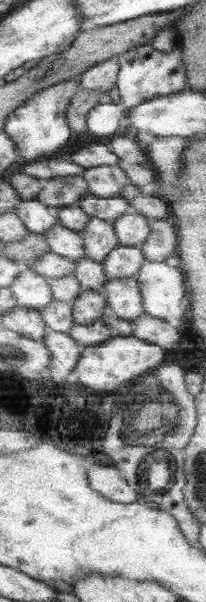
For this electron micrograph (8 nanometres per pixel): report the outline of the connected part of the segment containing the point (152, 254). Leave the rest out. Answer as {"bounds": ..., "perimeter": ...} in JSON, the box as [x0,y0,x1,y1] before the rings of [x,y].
{"bounds":[142,219,180,263],"perimeter":[[[166,219],[152,220],[151,226],[153,235],[142,249],[145,249],[148,260],[165,263],[180,250],[179,230]]]}

